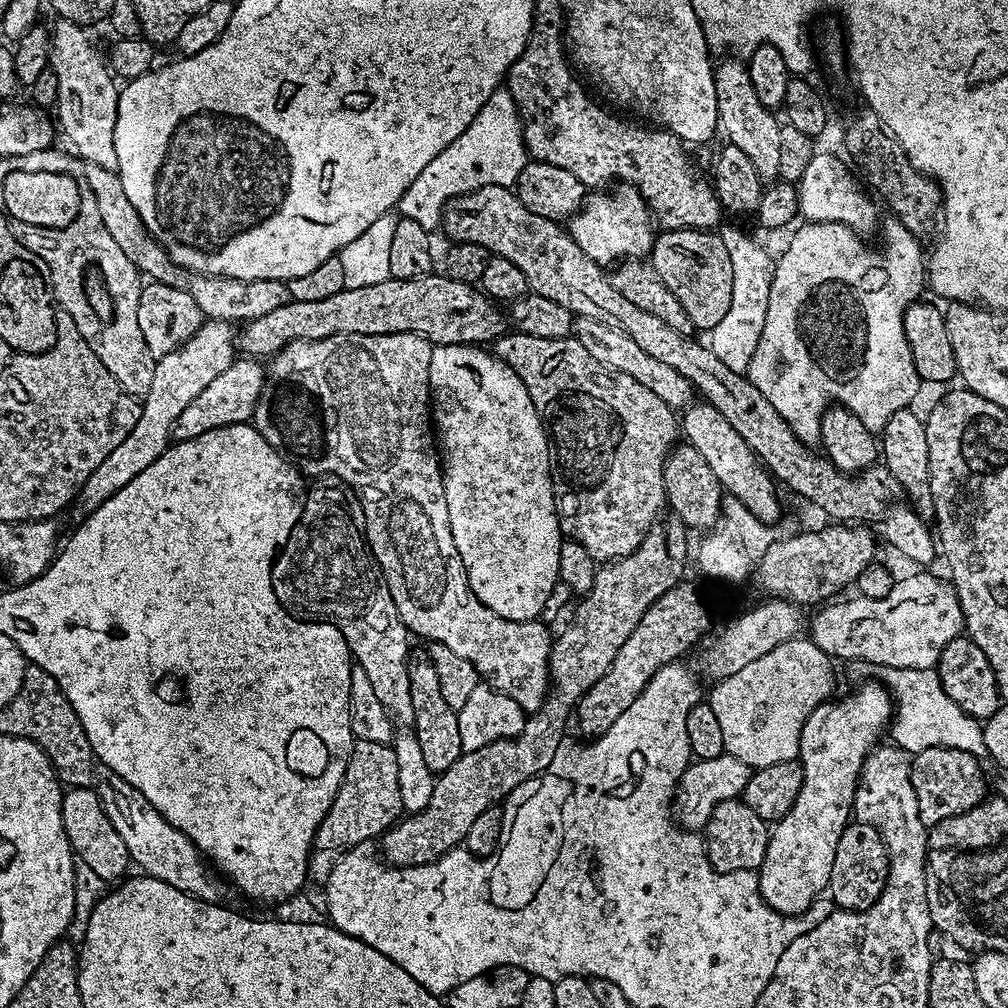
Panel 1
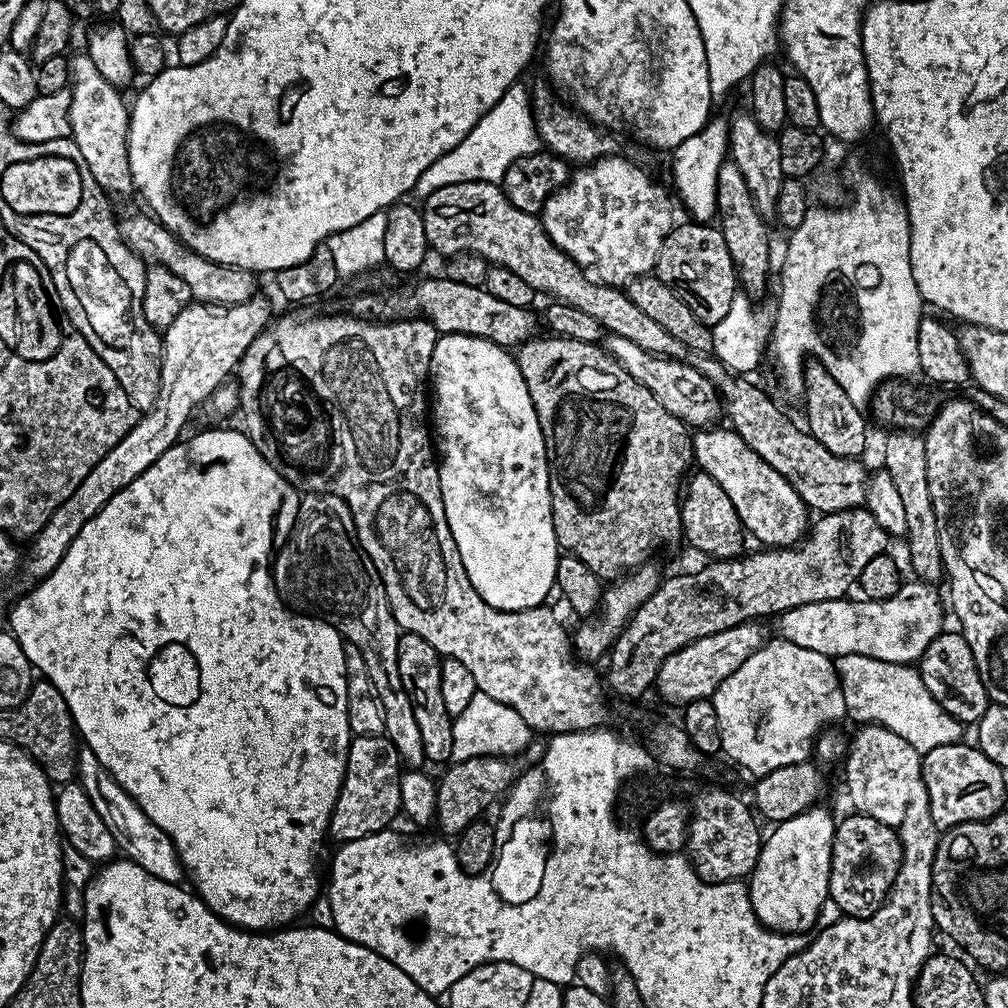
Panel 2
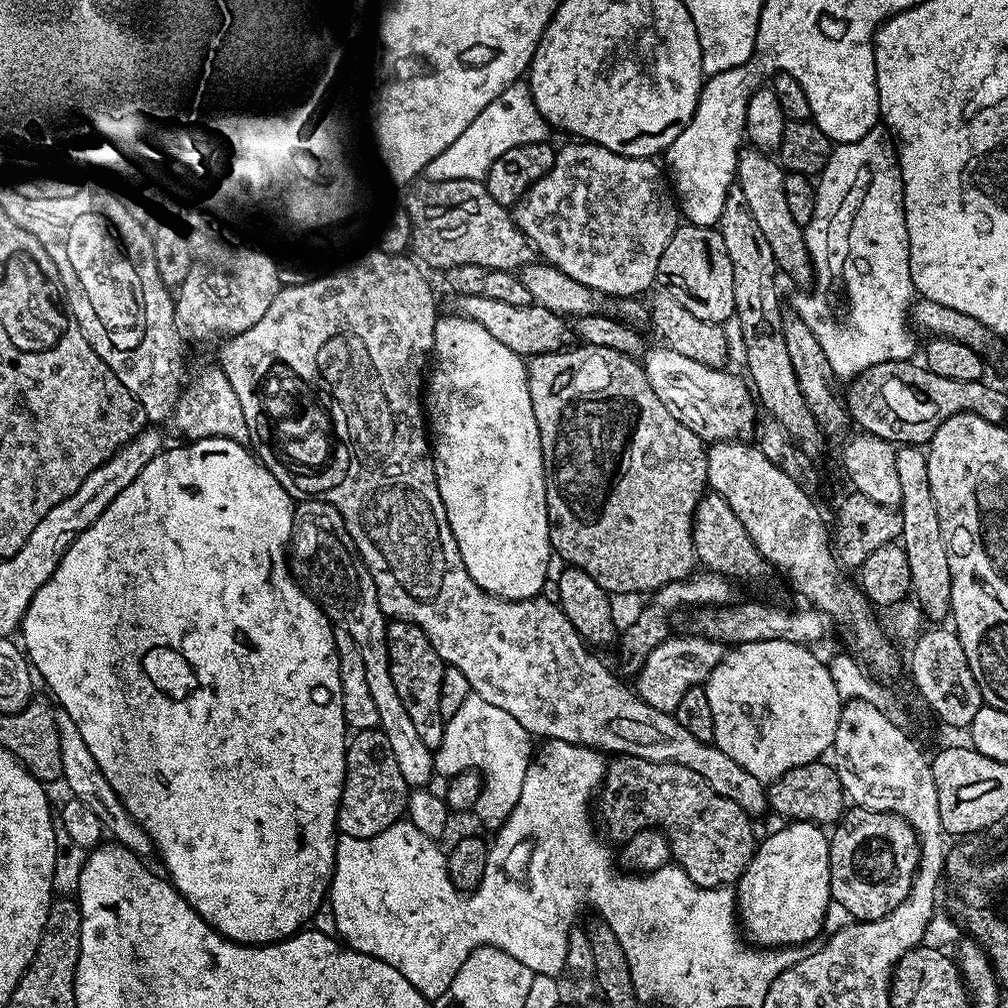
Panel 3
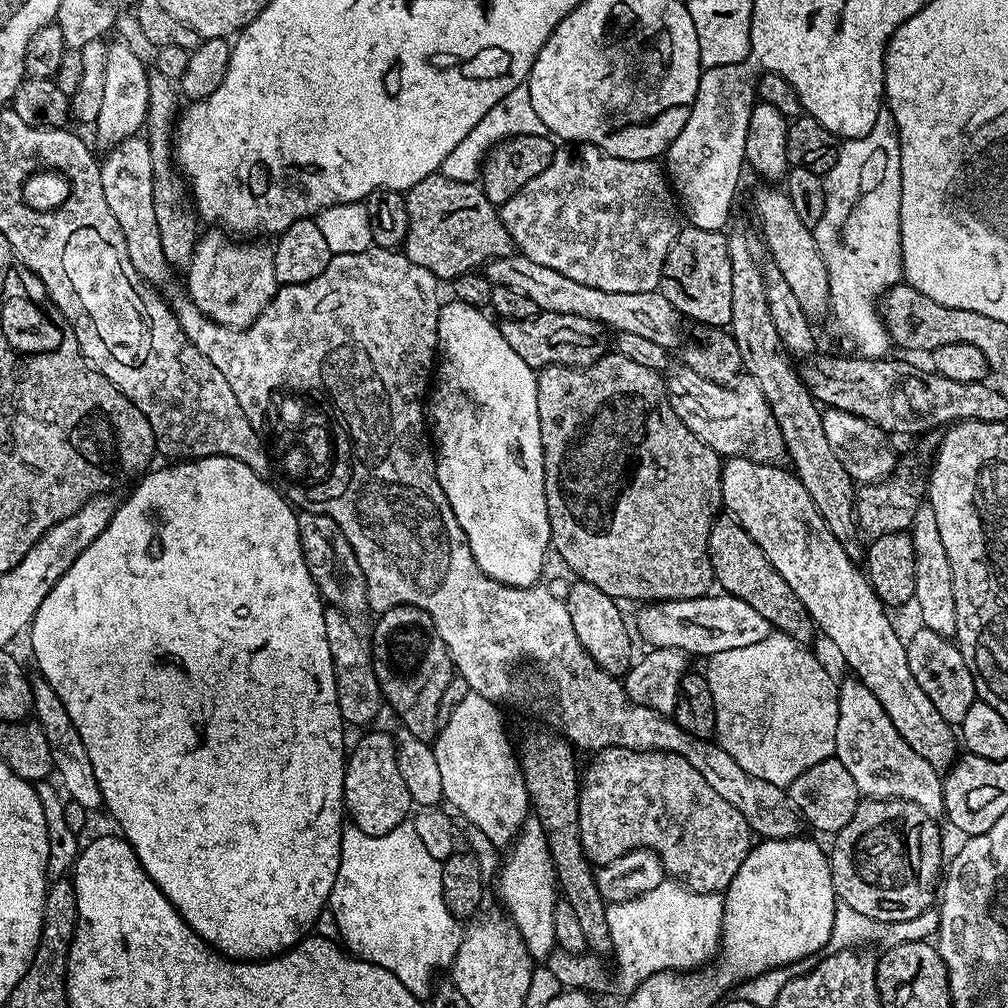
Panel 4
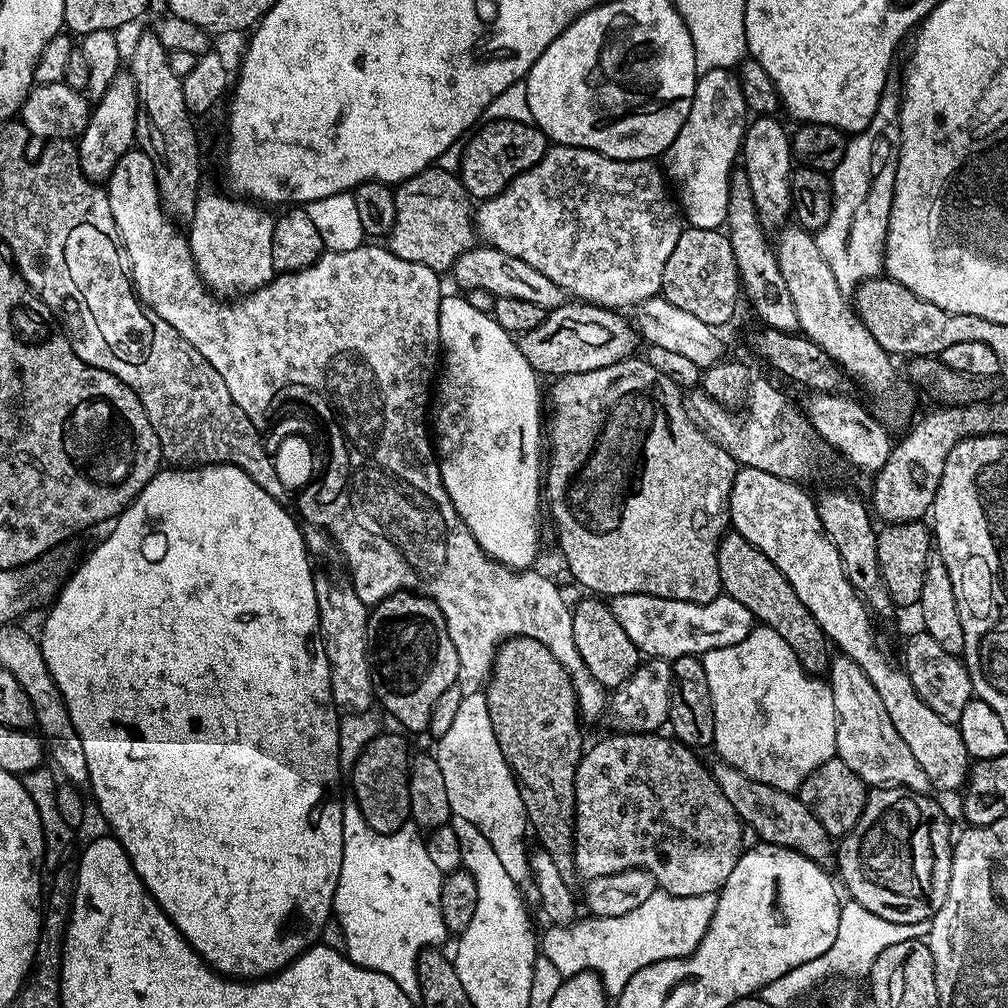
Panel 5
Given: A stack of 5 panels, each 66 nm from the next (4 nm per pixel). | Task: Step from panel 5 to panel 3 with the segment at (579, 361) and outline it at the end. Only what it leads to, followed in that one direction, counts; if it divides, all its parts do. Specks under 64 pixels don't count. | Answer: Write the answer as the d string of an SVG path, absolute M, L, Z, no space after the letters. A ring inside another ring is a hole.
M466 296L455 301L455 311L468 320L478 322L502 342L502 346L514 350L521 358L542 356L551 352L565 351L573 343L574 332L569 321L557 312L543 308L541 304L533 302L530 306L509 306L506 302L494 302L489 296Z

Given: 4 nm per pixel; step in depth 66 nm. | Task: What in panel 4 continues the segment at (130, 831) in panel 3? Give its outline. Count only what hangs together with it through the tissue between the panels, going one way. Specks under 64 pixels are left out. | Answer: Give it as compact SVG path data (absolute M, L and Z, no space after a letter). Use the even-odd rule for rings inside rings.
M42 678L32 680L32 707L36 723L42 726L42 732L46 734L46 740L50 742L52 767L55 775L57 777L60 775L58 784L62 789L63 795L68 800L78 802L78 806L83 808L95 810L97 807L99 809L103 805L104 799L102 798L102 790L98 790L98 782L94 778L94 766L90 766L90 754L86 754L86 746L82 746L82 738L78 734L78 730L74 730L74 722L70 718L70 714L66 714L66 706L62 706L62 698L58 698L58 694L54 694L52 687Z

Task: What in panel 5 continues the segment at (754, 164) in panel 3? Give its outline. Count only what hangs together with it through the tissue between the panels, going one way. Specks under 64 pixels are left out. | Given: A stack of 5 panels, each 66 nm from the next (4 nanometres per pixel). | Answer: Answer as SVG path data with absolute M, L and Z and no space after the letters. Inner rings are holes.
M788 222L774 236L774 251L778 270L790 289L790 299L794 302L794 311L798 314L798 329L819 348L826 350L830 358L843 371L845 377L857 380L864 387L866 395L872 399L870 411L885 428L904 430L909 427L912 416L912 404L904 397L904 388L896 381L896 368L893 357L866 330L860 317L846 301L846 294L834 279L834 270L822 258L818 242L813 233L806 231L795 222Z

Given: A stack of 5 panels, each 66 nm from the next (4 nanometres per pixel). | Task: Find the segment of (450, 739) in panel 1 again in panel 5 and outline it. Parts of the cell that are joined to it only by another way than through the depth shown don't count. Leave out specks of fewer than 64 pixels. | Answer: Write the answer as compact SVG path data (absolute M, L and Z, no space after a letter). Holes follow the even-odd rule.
M396 592L371 605L368 614L368 672L372 675L375 699L401 724L399 727L405 733L427 733L434 702L438 702L440 695L461 679L458 650L454 642L450 642L448 623L430 597L418 592Z

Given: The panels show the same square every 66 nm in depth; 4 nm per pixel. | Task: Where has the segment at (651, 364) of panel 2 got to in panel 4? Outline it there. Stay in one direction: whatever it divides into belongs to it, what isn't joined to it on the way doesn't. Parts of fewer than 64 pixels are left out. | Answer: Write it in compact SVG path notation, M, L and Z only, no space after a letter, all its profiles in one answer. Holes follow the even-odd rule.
M685 366L674 368L666 376L670 406L680 421L698 439L706 442L706 446L724 458L741 456L763 464L776 464L779 456L785 455L784 439L770 410L770 402L766 402L766 394L762 394L758 382L754 382L752 376L741 375L729 386L707 381Z

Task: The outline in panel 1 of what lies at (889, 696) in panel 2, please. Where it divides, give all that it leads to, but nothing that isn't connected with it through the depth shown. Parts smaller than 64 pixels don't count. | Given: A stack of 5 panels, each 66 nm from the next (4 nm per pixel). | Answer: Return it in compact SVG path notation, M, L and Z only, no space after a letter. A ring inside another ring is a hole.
M853 661L850 665L851 676L858 680L876 679L887 688L893 700L893 719L890 726L891 739L897 747L916 755L922 750L950 748L968 752L977 758L986 754L984 732L981 723L965 714L960 707L950 702L942 690L941 680L935 669L913 670L910 667L878 666Z

